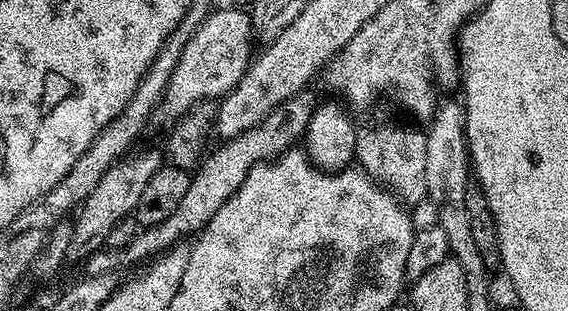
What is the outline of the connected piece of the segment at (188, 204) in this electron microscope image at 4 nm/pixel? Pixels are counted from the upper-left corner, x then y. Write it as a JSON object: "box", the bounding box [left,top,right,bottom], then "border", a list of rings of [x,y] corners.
{"box":[84,96,312,276],"border":[[[306,96],[290,98],[283,106],[278,106],[267,118],[261,122],[256,128],[252,128],[248,132],[244,132],[240,136],[227,139],[221,143],[222,147],[219,150],[211,149],[209,153],[203,157],[200,165],[191,173],[190,183],[188,184],[188,192],[184,196],[184,200],[180,200],[179,206],[176,207],[176,212],[172,212],[172,216],[168,216],[168,220],[163,220],[161,224],[152,224],[151,226],[143,226],[139,229],[136,236],[132,236],[132,241],[129,244],[124,244],[124,248],[119,250],[111,250],[103,248],[97,250],[90,255],[84,263],[85,273],[89,276],[100,276],[101,274],[113,274],[119,268],[118,265],[132,266],[136,262],[138,264],[147,263],[153,260],[160,254],[165,254],[172,246],[179,245],[181,240],[186,240],[186,237],[197,236],[212,220],[212,216],[216,216],[216,212],[222,207],[225,202],[240,188],[240,184],[244,184],[244,180],[248,176],[248,172],[252,167],[258,166],[261,162],[271,158],[277,158],[279,154],[291,149],[295,145],[294,142],[303,137],[306,133],[306,126],[310,123],[310,111],[312,102],[306,99]]]}

